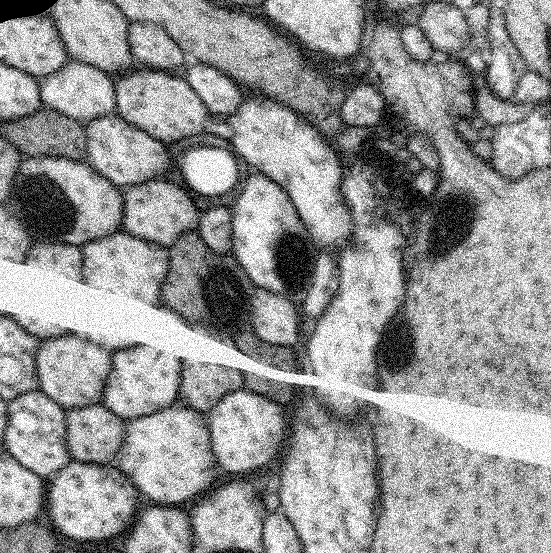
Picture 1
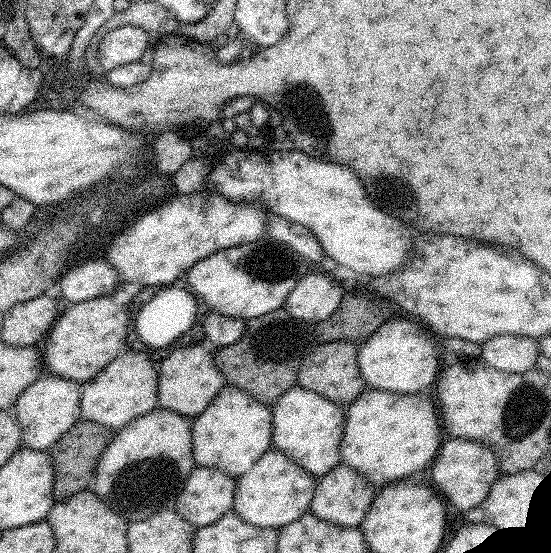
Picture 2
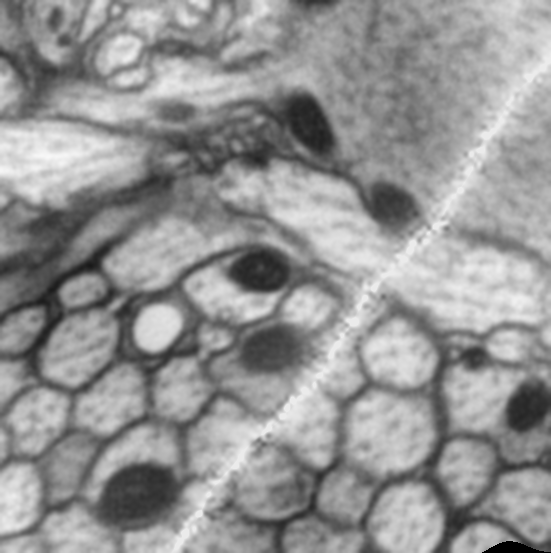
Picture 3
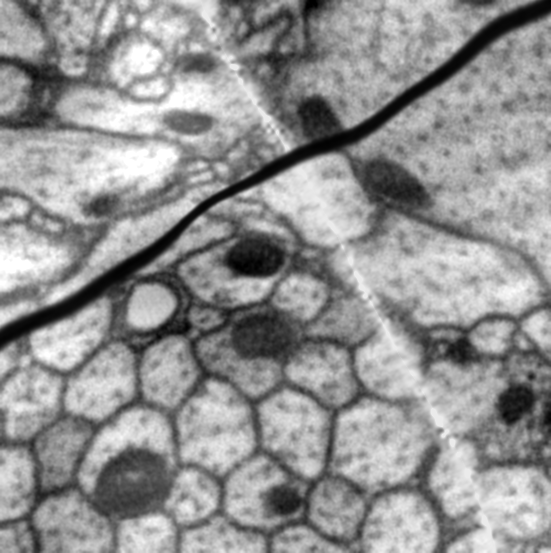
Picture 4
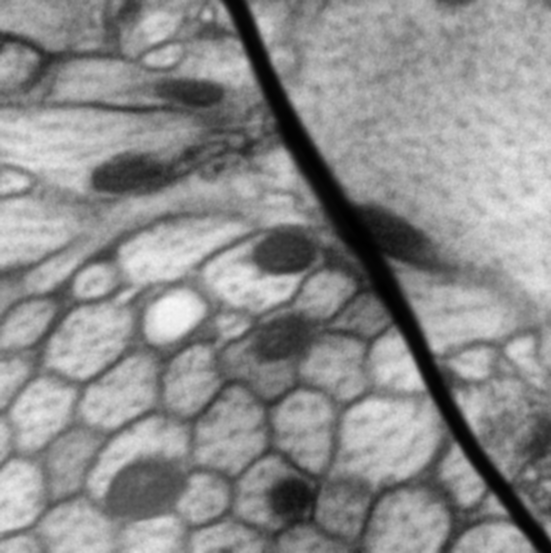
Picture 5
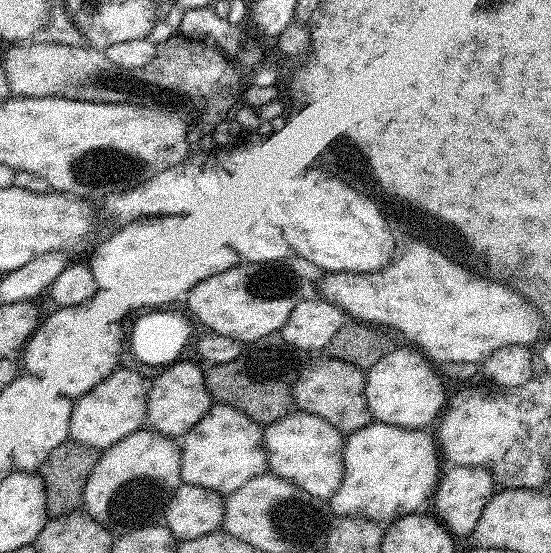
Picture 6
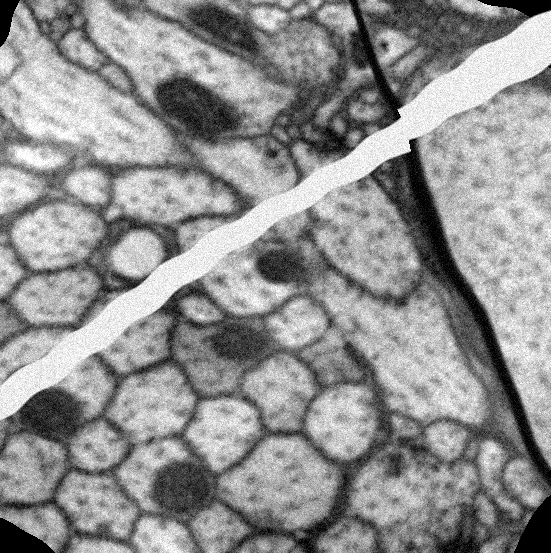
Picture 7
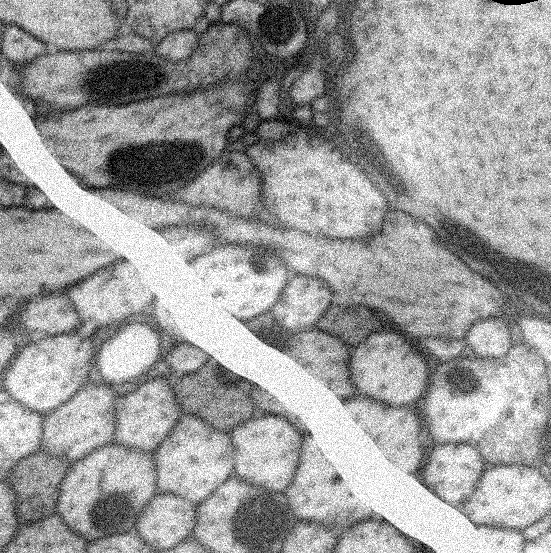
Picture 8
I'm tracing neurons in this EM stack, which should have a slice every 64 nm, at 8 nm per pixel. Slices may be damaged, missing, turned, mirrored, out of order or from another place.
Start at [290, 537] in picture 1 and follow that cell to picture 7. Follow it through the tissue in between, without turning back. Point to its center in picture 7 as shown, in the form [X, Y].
[447, 441]

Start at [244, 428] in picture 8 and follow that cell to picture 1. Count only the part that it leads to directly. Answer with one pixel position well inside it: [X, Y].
[144, 377]

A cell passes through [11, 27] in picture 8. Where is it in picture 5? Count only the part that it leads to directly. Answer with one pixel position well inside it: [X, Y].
[15, 65]

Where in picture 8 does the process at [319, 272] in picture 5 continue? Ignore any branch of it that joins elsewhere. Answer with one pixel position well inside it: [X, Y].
[303, 303]

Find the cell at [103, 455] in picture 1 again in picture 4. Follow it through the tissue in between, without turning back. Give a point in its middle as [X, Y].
[335, 506]

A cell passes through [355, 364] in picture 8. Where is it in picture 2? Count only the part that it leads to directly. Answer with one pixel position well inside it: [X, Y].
[401, 357]

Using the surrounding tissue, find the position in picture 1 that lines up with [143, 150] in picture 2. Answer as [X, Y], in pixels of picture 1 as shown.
[354, 86]

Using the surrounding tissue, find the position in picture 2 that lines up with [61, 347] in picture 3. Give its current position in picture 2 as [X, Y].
[66, 341]

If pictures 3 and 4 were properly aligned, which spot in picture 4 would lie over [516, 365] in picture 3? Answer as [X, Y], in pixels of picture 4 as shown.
[503, 358]

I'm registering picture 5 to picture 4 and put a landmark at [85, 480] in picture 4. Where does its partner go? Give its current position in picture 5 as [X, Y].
[99, 485]

